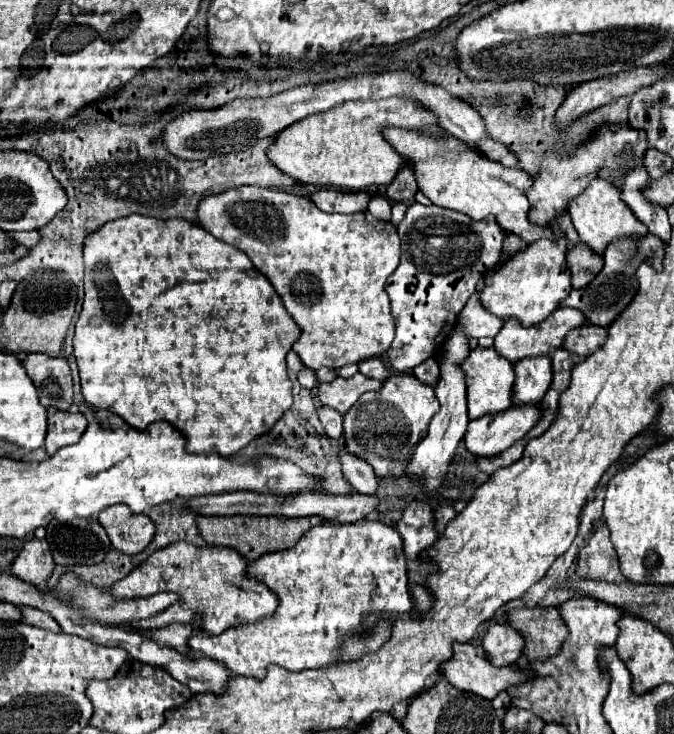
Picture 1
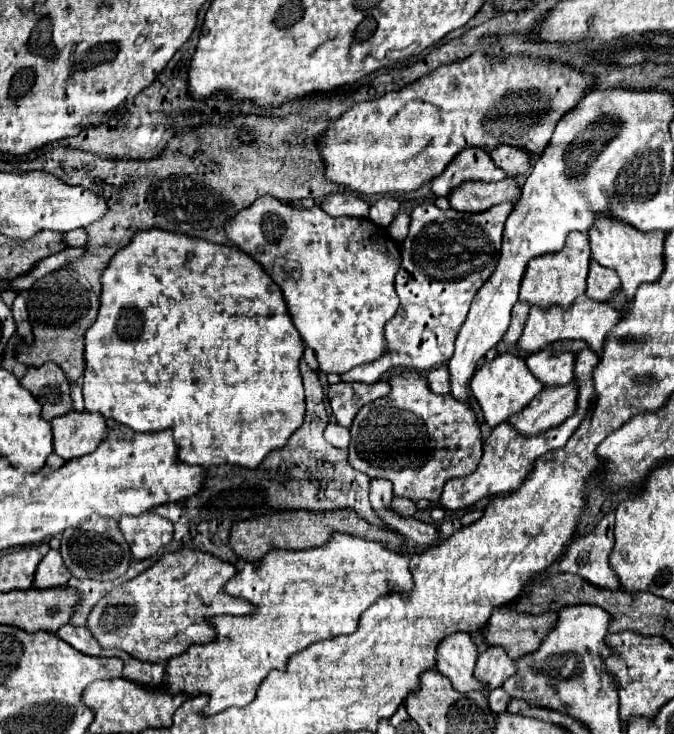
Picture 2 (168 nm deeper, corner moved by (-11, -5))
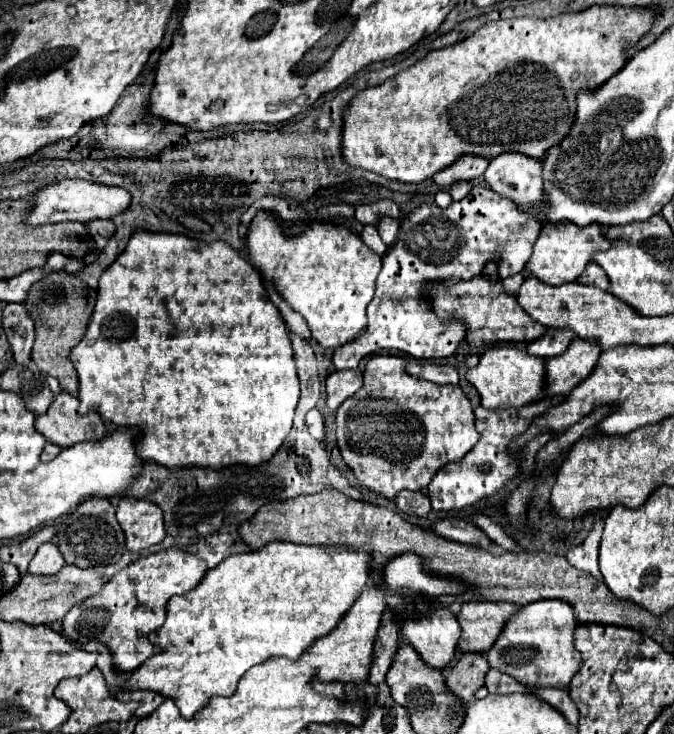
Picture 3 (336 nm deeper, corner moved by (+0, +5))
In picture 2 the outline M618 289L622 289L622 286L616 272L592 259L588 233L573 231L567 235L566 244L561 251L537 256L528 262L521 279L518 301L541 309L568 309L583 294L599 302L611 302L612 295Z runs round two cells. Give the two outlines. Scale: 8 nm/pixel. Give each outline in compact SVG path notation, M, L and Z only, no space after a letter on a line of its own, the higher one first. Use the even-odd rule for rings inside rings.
M573 231L567 235L566 244L559 252L552 252L544 256L537 256L528 262L527 269L521 279L518 301L527 302L531 307L548 309L552 307L560 307L568 309L574 304L578 296L585 294L586 281L588 276L588 268L592 259L588 233Z
M591 259L585 295L599 302L611 302L612 295L618 289L622 289L622 286L616 272L612 268L601 266L595 259Z

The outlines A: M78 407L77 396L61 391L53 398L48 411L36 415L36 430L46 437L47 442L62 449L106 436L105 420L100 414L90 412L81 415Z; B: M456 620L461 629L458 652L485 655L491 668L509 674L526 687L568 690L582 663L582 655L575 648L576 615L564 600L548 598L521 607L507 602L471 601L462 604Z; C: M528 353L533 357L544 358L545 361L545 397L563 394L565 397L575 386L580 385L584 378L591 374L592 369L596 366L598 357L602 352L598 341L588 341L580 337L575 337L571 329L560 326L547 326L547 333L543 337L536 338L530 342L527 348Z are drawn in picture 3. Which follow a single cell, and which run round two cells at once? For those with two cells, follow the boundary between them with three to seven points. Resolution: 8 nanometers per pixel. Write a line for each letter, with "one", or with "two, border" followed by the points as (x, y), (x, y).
A: one
B: two, border (519, 607), (507, 618), (499, 635), (485, 654)
C: two, border (574, 336), (564, 351), (556, 356), (545, 359)

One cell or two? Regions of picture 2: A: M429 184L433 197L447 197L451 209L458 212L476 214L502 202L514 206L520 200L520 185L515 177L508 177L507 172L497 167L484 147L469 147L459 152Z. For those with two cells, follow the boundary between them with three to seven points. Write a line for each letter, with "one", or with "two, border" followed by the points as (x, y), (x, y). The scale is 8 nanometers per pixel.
A: two, border (507, 177), (489, 181), (468, 179), (459, 183), (445, 196)

